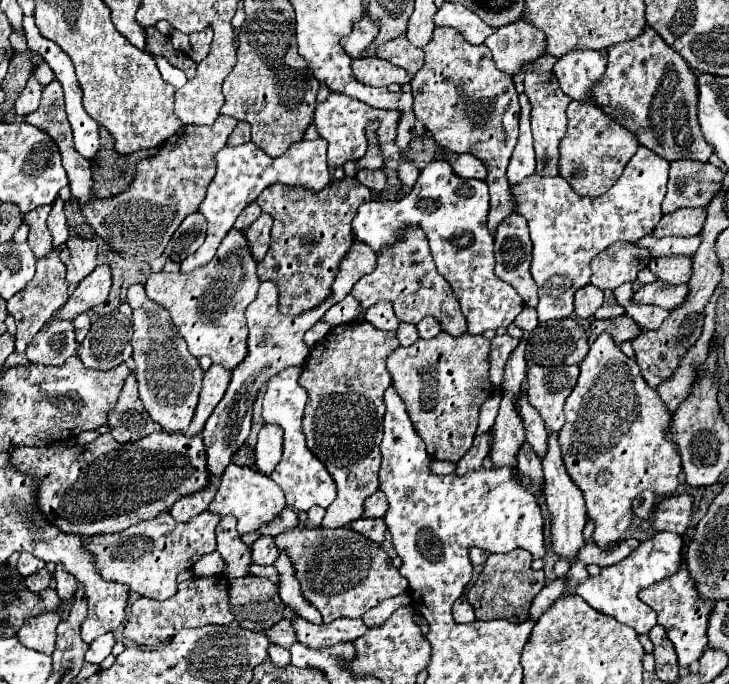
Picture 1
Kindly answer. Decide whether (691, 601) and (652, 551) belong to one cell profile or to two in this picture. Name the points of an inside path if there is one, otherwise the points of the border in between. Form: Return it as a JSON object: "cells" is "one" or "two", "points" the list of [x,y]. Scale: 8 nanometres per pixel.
{"cells":"two","points":[[644,586],[657,584],[657,581],[661,581],[662,578],[674,575],[676,570],[679,569],[683,555]]}

